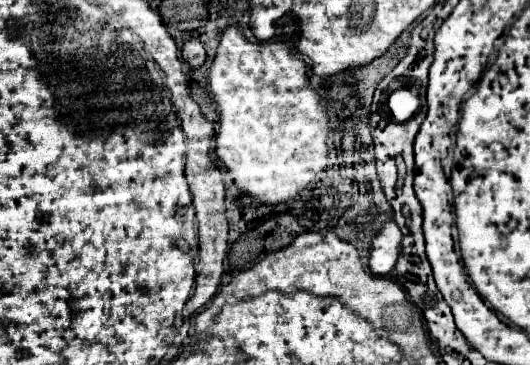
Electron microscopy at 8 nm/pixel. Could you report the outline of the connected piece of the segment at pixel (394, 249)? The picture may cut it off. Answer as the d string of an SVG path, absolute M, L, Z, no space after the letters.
M386 222L370 246L368 268L372 274L386 276L394 270L400 254L400 242L402 242L402 232L396 226L396 222Z

